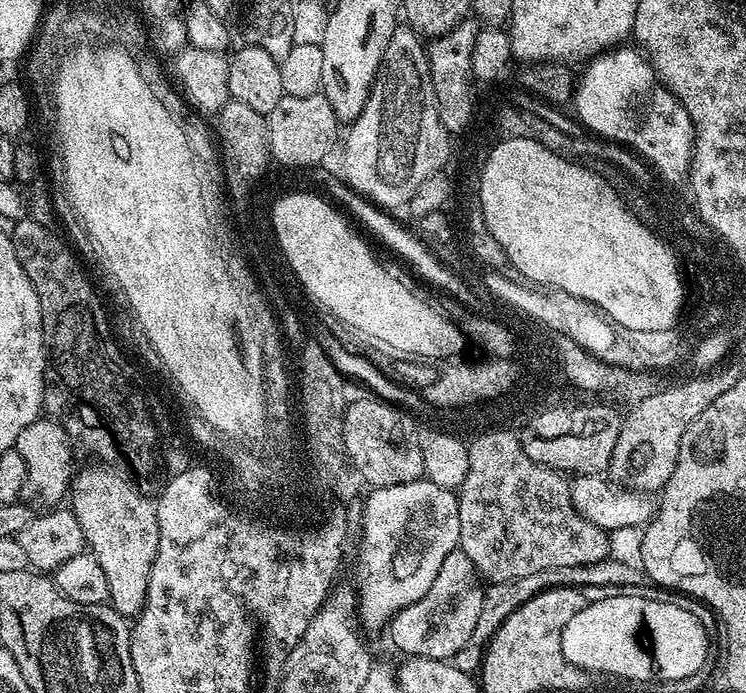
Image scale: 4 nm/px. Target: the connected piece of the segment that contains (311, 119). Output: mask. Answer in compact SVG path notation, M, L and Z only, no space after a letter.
M322 94L306 98L284 95L278 102L278 106L274 106L274 110L266 114L266 119L272 158L277 165L289 164L292 168L308 168L311 164L320 166L326 154L337 147L338 121L330 102Z

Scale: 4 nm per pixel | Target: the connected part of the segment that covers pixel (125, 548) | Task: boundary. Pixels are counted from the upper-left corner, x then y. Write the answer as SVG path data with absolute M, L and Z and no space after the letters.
M93 464L94 466L86 466L81 471L80 469L75 473L73 477L73 484L70 489L70 507L78 518L79 525L82 526L82 532L84 536L85 543L89 548L89 551L93 556L98 558L98 564L105 571L108 592L109 592L109 603L111 607L115 609L117 613L125 618L132 618L139 615L139 612L144 607L145 598L148 595L148 584L149 584L149 572L152 569L152 564L154 558L157 556L157 546L158 546L158 522L156 508L153 501L148 500L132 483L131 479L124 479L120 475L116 474L116 470L108 467L104 464Z

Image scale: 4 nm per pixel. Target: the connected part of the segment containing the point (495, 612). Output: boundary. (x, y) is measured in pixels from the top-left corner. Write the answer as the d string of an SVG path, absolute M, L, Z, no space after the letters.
M614 559L594 562L593 564L583 564L582 566L562 566L558 570L542 570L538 574L530 574L527 578L514 578L510 582L498 582L488 584L484 589L482 598L482 611L478 614L478 623L474 625L474 634L470 634L470 642L462 650L458 650L455 659L479 661L482 650L488 647L492 636L510 618L510 614L517 612L530 598L534 598L538 593L544 592L548 588L578 588L590 590L594 586L638 586L649 583L649 578L643 568L625 566L624 563Z

